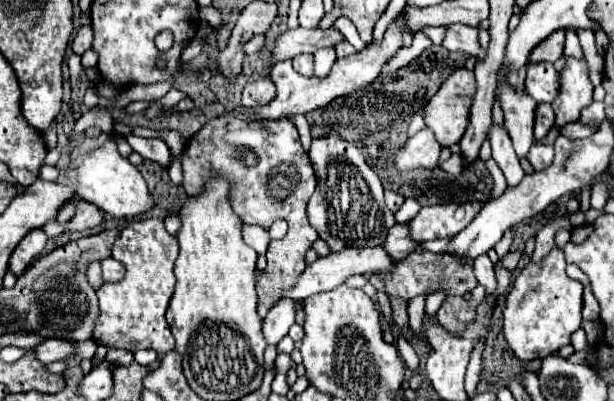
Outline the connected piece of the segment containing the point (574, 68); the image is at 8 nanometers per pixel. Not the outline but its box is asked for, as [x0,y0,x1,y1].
[553,57,593,127]

